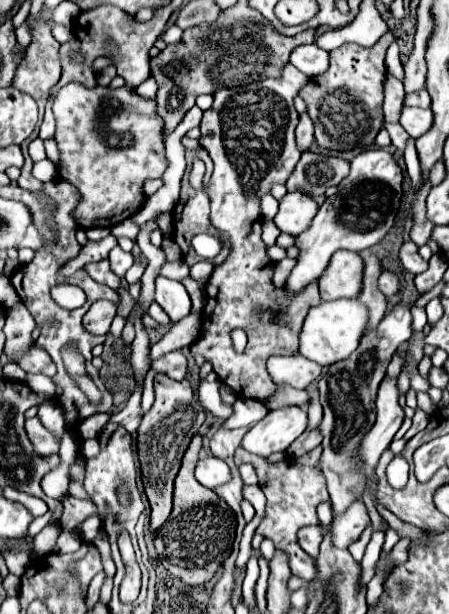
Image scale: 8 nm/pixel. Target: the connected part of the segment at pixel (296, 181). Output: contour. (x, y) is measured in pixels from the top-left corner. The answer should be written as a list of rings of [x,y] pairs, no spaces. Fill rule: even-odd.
[[[303,152],[287,180],[287,190],[299,190],[307,196],[323,196],[327,188],[337,186],[349,174],[349,162],[337,156]]]

